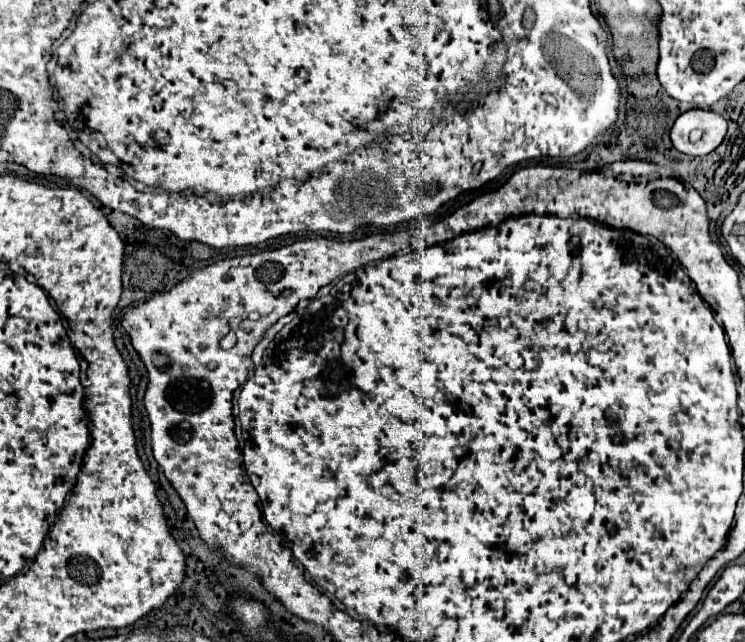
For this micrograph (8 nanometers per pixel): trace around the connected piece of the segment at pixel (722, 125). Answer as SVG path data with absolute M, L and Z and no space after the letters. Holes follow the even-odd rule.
M688 110L680 114L670 130L672 144L678 152L690 154L690 156L704 156L716 150L724 136L726 136L726 120L710 110ZM692 130L702 130L702 138L698 142L690 142L688 134Z

